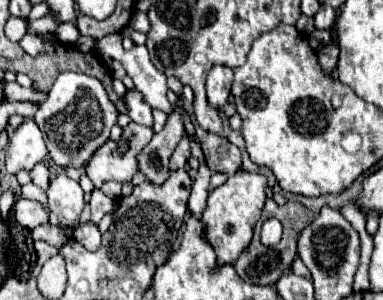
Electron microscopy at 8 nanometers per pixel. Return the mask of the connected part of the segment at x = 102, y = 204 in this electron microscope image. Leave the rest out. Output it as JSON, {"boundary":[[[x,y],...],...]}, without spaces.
{"boundary":[[[93,190],[91,196],[91,222],[99,224],[99,220],[105,214],[113,214],[117,210],[117,202],[109,196],[105,196],[101,190]]]}

